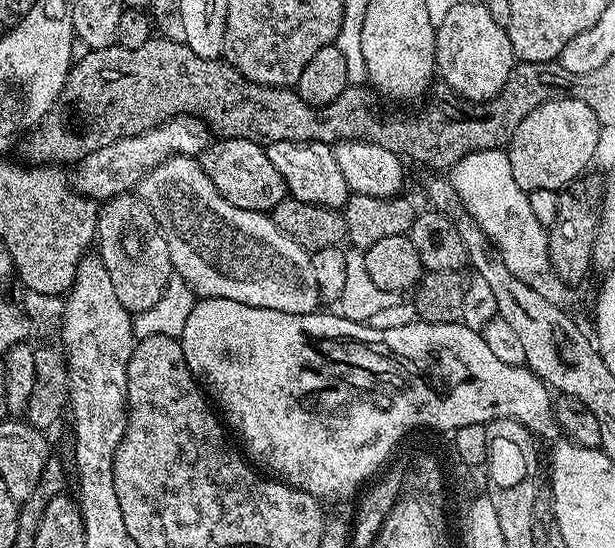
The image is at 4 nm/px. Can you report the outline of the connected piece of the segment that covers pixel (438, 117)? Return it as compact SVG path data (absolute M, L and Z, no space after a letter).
M159 37L133 49L117 44L89 49L88 54L77 60L68 70L59 102L52 112L39 125L23 134L24 142L20 145L19 156L29 165L61 166L64 161L79 163L86 155L98 151L98 147L106 147L106 143L150 131L170 117L191 115L200 118L217 138L237 137L261 143L321 141L328 146L333 146L338 141L365 141L399 153L409 162L417 161L418 164L429 165L432 169L448 171L458 159L468 153L479 149L504 149L511 141L518 123L522 123L522 119L526 119L526 115L530 115L530 111L534 111L534 107L538 107L540 102L549 101L558 93L555 79L548 73L540 73L544 72L541 65L533 61L520 61L513 64L510 79L506 79L502 91L498 91L498 95L490 101L465 101L447 85L440 83L431 90L427 98L428 106L421 113L407 117L406 114L399 113L396 110L399 108L396 107L376 109L376 90L364 83L352 83L330 103L311 105L296 94L295 88L259 85L243 77L227 60L202 59L194 55L194 51L190 51L190 47L183 40L167 41L166 38Z

